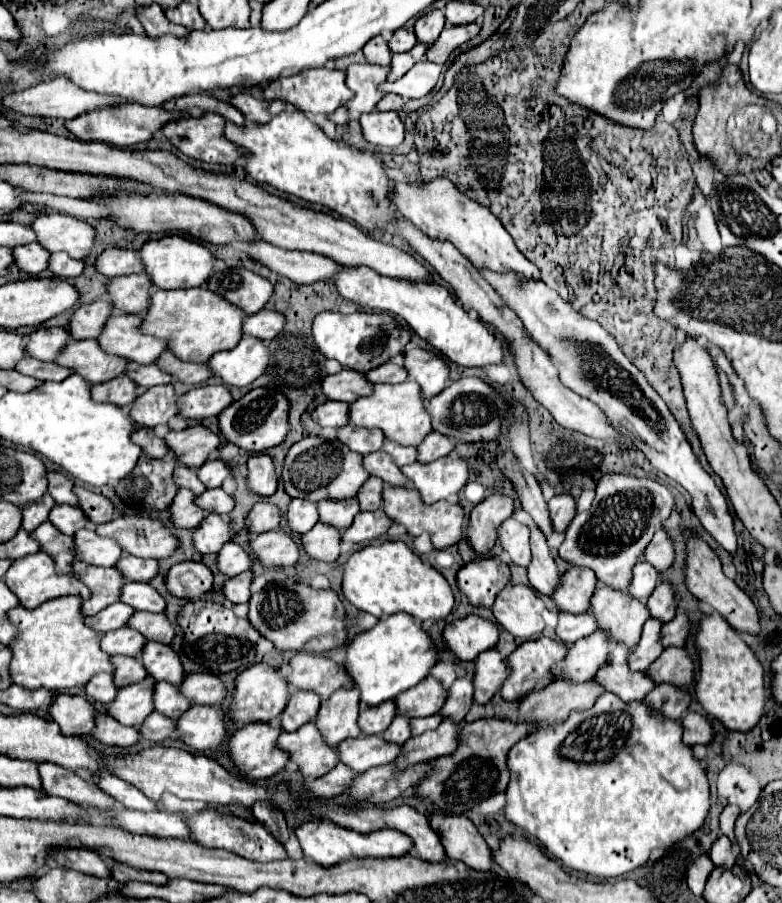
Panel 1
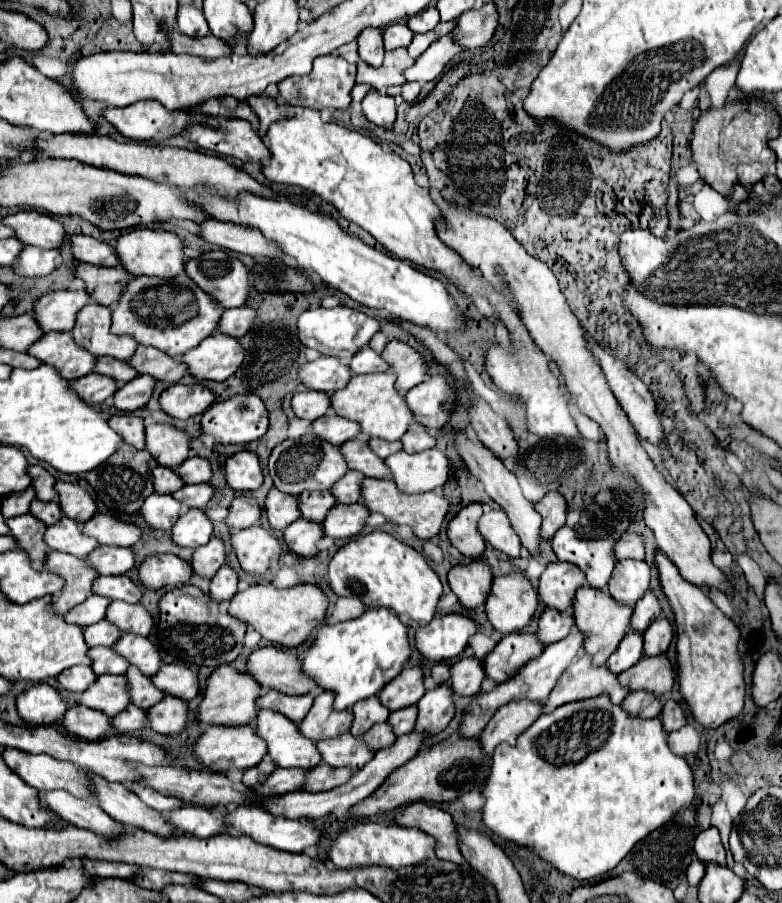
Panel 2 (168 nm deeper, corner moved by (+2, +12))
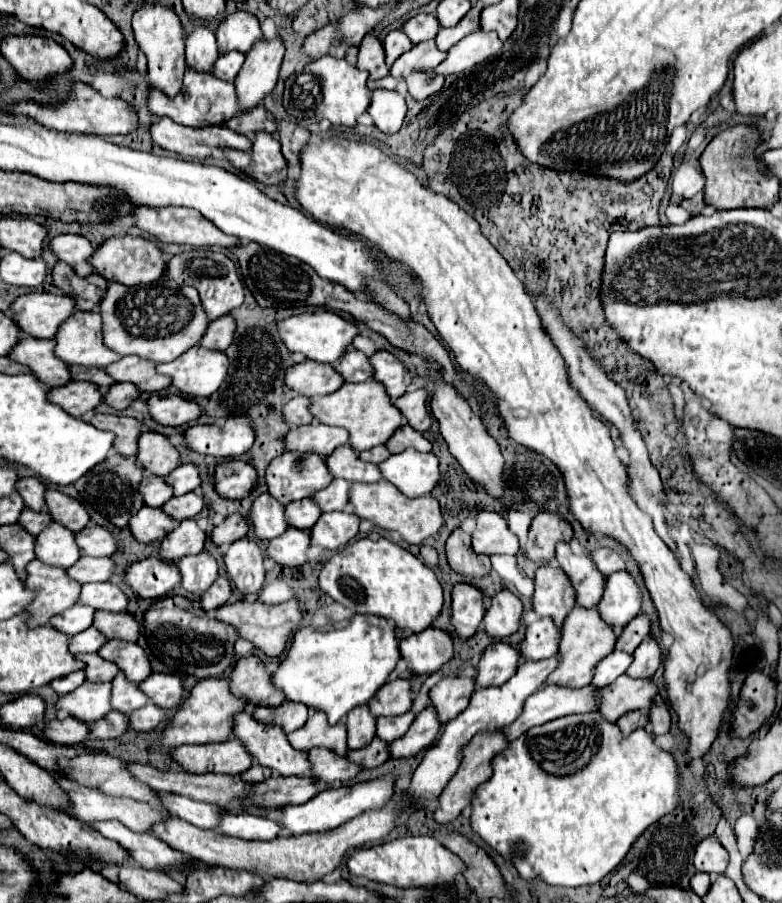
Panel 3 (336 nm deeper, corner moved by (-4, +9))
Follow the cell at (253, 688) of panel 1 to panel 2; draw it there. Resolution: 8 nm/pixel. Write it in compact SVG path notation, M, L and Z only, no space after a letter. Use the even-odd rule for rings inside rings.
M231 664L219 666L207 680L205 696L199 706L197 718L203 724L223 724L223 726L241 726L241 724L253 724L257 720L257 698L261 698L263 688L257 684L253 676L247 672L237 672Z

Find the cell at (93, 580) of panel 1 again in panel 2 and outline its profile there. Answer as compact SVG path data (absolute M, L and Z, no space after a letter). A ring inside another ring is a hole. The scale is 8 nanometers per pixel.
M59 550L49 552L45 570L57 572L67 582L61 590L61 596L55 600L57 614L67 614L71 608L85 602L87 596L93 594L93 582L99 576L99 572L85 558L77 558Z

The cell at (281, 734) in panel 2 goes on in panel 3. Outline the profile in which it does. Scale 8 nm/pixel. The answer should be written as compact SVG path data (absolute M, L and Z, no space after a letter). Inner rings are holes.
M239 711L233 715L233 735L249 751L249 755L253 759L257 759L257 763L263 767L269 767L281 775L295 775L295 777L303 777L309 771L307 753L295 751L291 747L291 743L287 743L287 735L283 731L279 731L279 727L267 727L267 725L255 721L249 713Z

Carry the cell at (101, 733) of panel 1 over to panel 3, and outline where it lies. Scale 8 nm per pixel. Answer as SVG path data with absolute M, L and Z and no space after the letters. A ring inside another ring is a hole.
M53 719L41 727L41 733L57 745L79 745L89 739L89 725L79 723L79 719Z

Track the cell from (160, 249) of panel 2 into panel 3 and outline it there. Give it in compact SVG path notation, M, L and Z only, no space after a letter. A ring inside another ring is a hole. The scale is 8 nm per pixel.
M111 237L103 245L95 249L95 253L89 257L89 265L107 281L115 281L121 285L143 285L143 283L153 283L155 279L163 277L165 271L165 259L161 249L143 237Z

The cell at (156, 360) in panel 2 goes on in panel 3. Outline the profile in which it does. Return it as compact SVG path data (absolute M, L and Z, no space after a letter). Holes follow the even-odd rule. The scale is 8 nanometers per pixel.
M135 355L121 357L119 361L107 365L105 373L111 375L115 381L129 381L145 393L155 393L171 385L171 379L163 379L163 375L155 371L155 363L135 359Z

